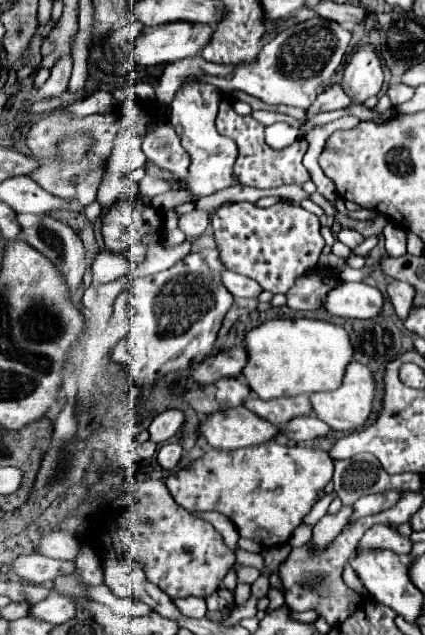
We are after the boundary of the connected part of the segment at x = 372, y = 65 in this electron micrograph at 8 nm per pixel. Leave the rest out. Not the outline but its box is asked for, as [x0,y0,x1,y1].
[341,46,383,104]

